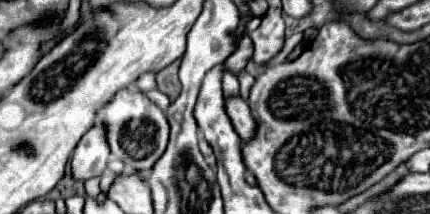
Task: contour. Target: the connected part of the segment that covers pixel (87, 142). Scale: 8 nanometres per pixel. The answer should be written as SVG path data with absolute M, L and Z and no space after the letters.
M97 123L91 127L75 147L71 159L71 173L77 179L89 179L93 175L101 175L105 171L109 159L109 143L105 125Z

